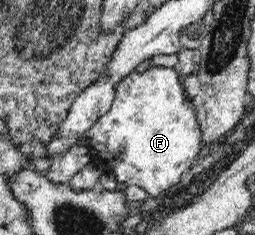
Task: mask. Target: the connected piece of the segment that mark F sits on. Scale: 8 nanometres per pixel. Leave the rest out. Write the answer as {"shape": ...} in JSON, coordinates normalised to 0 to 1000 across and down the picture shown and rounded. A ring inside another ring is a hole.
{"shape":[[[592,281],[561,311],[529,302],[475,349],[451,357],[451,426],[435,460],[392,494],[357,549],[337,562],[337,613],[353,630],[357,685],[400,732],[443,732],[455,749],[467,813],[498,809],[498,791],[545,791],[616,843],[647,826],[678,783],[694,783],[733,723],[749,723],[780,672],[788,638],[792,549],[765,498],[765,455],[725,404],[725,370],[710,353],[710,306],[690,289]]]}

